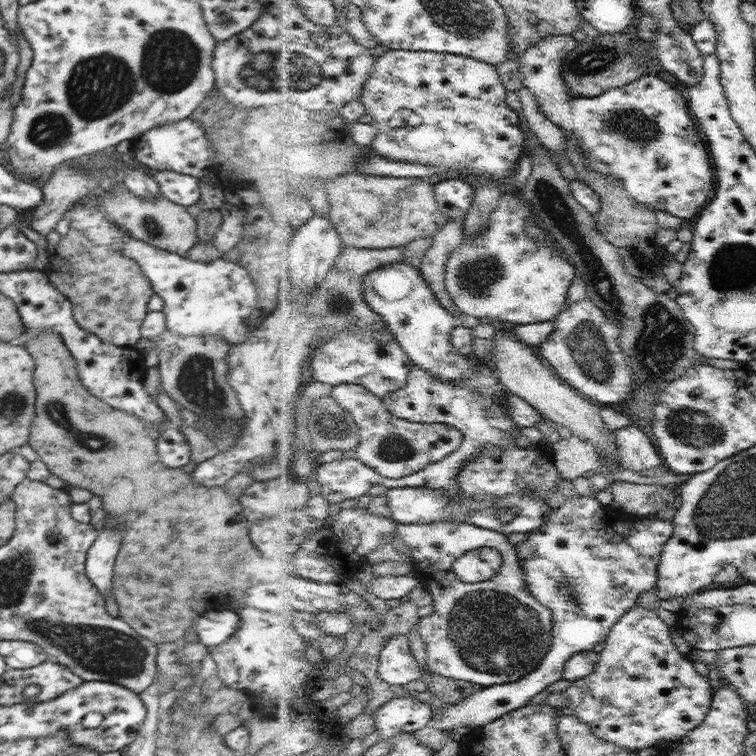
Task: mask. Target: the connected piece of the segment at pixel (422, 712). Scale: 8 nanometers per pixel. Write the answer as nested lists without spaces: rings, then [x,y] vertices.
[[[394,697],[378,710],[377,714],[377,728],[387,740],[392,740],[395,736],[402,733],[412,733],[416,730],[422,730],[426,726],[433,724],[436,713],[434,712],[432,704],[422,702],[418,698]]]

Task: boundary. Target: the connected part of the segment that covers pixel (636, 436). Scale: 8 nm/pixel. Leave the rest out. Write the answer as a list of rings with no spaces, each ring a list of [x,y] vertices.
[[[638,425],[616,431],[619,457],[626,469],[647,472],[654,468],[667,469],[666,460],[652,438]]]

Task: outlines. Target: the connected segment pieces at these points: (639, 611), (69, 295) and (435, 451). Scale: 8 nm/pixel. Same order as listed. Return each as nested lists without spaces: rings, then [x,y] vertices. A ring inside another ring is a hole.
[[[635,606],[613,629],[606,642],[596,673],[573,681],[566,691],[570,697],[569,708],[575,710],[575,715],[589,724],[601,739],[646,754],[662,740],[682,740],[705,724],[716,694],[712,692],[712,680],[698,672],[691,656],[682,654],[672,638],[670,624],[666,624],[657,611]]]
[[[72,228],[54,246],[52,253],[60,262],[52,260],[52,269],[48,269],[47,278],[53,288],[71,302],[74,320],[84,330],[95,334],[102,342],[119,347],[135,346],[141,338],[141,326],[149,312],[147,302],[155,294],[150,280],[141,271],[137,262],[122,254],[117,248],[96,245],[79,230]]]
[[[339,384],[327,390],[352,414],[361,430],[361,445],[357,458],[372,466],[388,478],[401,479],[438,463],[454,454],[464,444],[464,432],[448,423],[412,422],[396,416],[385,399],[361,384]]]

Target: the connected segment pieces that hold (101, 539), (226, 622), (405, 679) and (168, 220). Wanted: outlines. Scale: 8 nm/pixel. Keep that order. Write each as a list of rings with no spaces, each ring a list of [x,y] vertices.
[[[103,528],[86,555],[87,577],[104,598],[112,595],[112,570],[120,542],[122,542],[122,534],[118,532],[118,528]]]
[[[230,610],[206,612],[190,629],[190,635],[210,649],[228,641],[240,627],[238,613]]]
[[[393,636],[380,656],[379,675],[389,684],[407,686],[424,678],[424,668],[410,648],[410,636]]]
[[[115,185],[109,187],[101,198],[104,211],[112,216],[118,227],[126,230],[135,239],[183,257],[187,255],[187,250],[198,244],[196,220],[186,207],[174,204],[175,202],[161,193],[155,199],[145,199],[130,194],[123,185]]]

